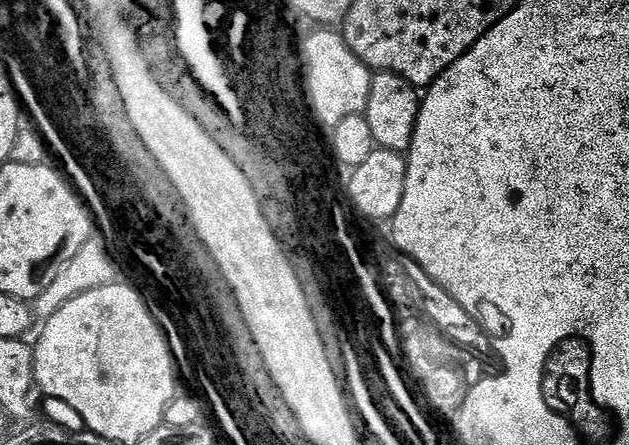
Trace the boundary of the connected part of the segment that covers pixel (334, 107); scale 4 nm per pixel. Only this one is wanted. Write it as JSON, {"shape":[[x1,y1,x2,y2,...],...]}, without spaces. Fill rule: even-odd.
{"shape":[[314,29,300,43,300,71,304,76,304,90,313,118,323,128,336,128,345,118,361,115,368,105,368,89,372,72,348,49,341,34,334,29]]}

